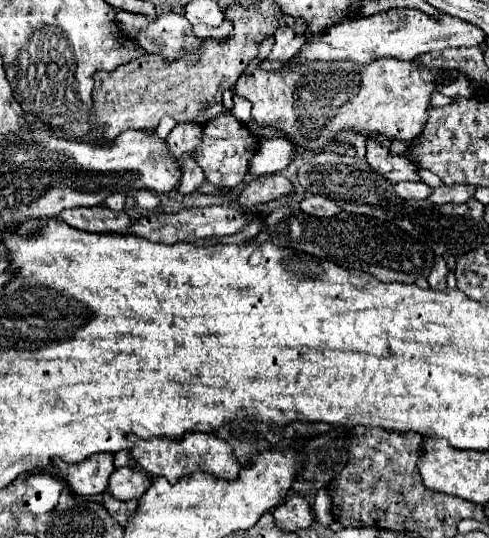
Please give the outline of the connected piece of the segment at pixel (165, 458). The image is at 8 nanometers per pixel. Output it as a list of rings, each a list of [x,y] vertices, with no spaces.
[[[134,433],[128,435],[128,439],[134,443],[134,447],[130,449],[134,461],[152,477],[162,475],[166,477],[170,483],[178,481],[182,475],[190,475],[194,471],[206,471],[212,473],[216,477],[222,479],[234,479],[238,477],[240,465],[234,459],[232,447],[216,437],[214,433],[184,433],[180,439],[170,439],[170,437],[152,437],[152,439],[142,439],[142,447],[138,445],[138,437],[134,437]]]

